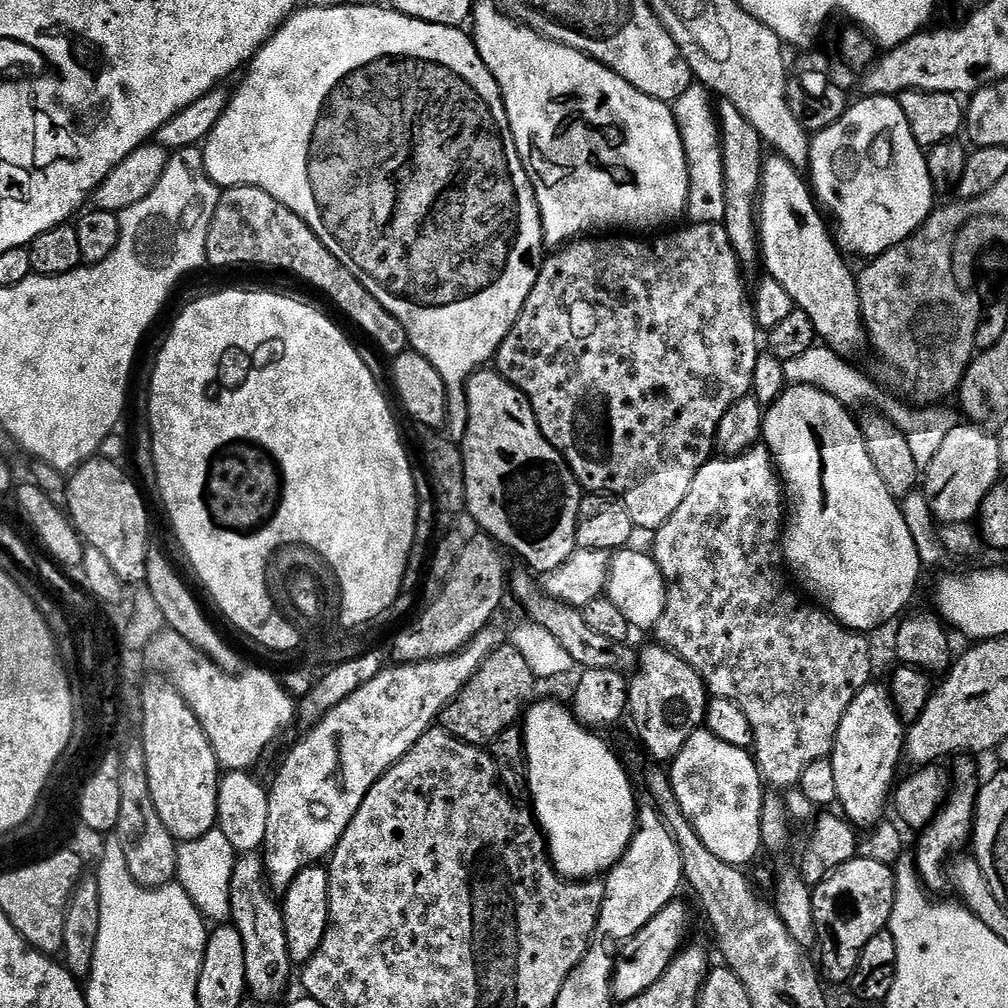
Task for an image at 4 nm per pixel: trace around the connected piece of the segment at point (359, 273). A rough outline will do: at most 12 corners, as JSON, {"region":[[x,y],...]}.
{"region":[[293,11],[202,145],[445,384],[546,259],[463,27]]}

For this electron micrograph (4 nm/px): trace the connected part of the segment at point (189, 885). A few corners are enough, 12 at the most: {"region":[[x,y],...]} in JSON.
{"region":[[218,830],[176,849],[176,880],[205,921],[231,921],[238,853]]}

